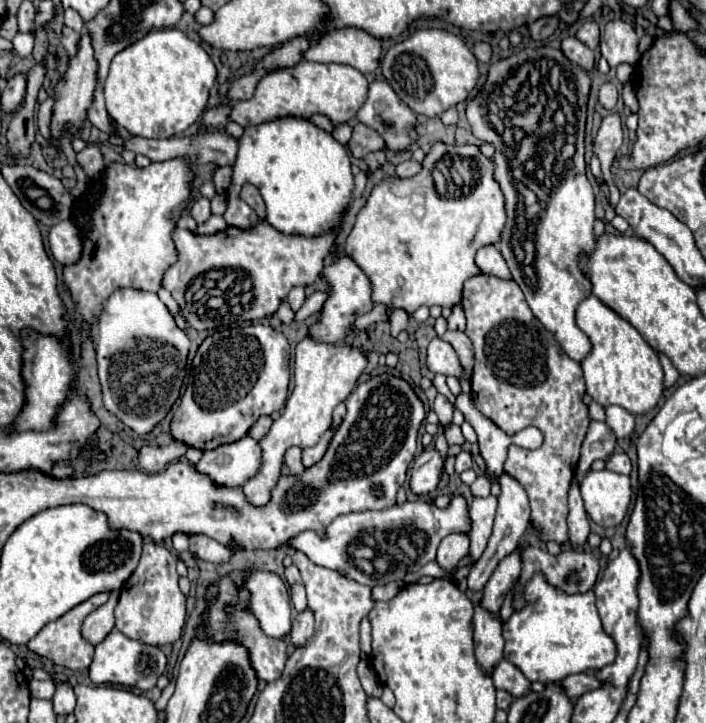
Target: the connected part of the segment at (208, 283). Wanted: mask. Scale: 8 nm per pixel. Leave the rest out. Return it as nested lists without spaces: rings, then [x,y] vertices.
[[[260,222],[256,228],[250,230],[226,228],[212,236],[198,236],[190,230],[174,228],[172,240],[178,250],[178,260],[164,272],[162,286],[170,290],[180,306],[182,316],[196,330],[212,330],[238,320],[258,320],[264,316],[272,316],[278,310],[280,300],[288,296],[292,286],[310,286],[322,274],[324,260],[330,256],[336,236],[338,228],[332,228],[330,232],[324,232],[320,236],[282,234],[266,222]]]

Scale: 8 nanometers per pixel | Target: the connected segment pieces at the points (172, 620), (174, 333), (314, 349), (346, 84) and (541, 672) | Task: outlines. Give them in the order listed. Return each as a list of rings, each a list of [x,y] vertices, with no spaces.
[[[146,542],[138,568],[122,588],[116,606],[116,628],[132,640],[148,646],[166,646],[180,638],[186,620],[186,596],[178,588],[176,558],[162,546]]]
[[[118,288],[104,304],[98,318],[98,342],[96,342],[96,360],[98,376],[102,384],[104,404],[114,412],[128,428],[138,434],[148,434],[172,408],[180,396],[180,386],[186,374],[186,356],[190,340],[184,330],[180,330],[156,292],[146,292],[138,288]]]
[[[304,336],[296,346],[294,358],[294,390],[288,396],[288,402],[278,420],[274,420],[270,432],[260,440],[262,446],[262,466],[260,472],[248,480],[242,488],[246,498],[256,504],[264,506],[270,500],[270,490],[276,486],[276,480],[282,472],[282,456],[286,448],[300,446],[308,448],[320,440],[320,436],[332,424],[334,408],[344,402],[350,392],[354,390],[360,374],[368,366],[368,354],[362,346],[348,346],[348,344],[330,344],[314,340],[312,336]]]
[[[300,60],[292,68],[278,68],[266,72],[254,96],[248,100],[230,102],[230,120],[240,124],[242,128],[258,126],[262,122],[280,118],[280,116],[300,116],[310,118],[312,114],[326,114],[334,124],[350,122],[358,108],[364,104],[364,96],[368,92],[368,80],[362,72],[344,64],[316,64],[308,60]]]
[[[534,576],[532,584],[524,588],[524,598],[528,600],[526,608],[514,612],[504,624],[504,658],[516,664],[530,682],[560,682],[570,674],[600,670],[614,664],[618,654],[616,642],[602,628],[594,592],[568,596],[556,592],[542,576]]]

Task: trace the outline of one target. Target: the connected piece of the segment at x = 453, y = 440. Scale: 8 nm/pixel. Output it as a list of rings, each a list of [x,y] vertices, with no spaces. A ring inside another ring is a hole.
[[[450,424],[450,428],[446,430],[446,440],[448,440],[448,444],[460,444],[460,446],[466,442],[460,426],[456,426],[456,424]]]

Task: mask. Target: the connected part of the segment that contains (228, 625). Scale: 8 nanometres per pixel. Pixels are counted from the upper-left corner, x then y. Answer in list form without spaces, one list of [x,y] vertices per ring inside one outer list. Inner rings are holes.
[[[230,574],[220,576],[216,586],[218,586],[216,600],[206,608],[206,616],[204,616],[204,622],[200,626],[206,632],[208,642],[216,642],[216,644],[222,644],[222,642],[228,642],[228,640],[236,642],[236,644],[240,644],[240,646],[244,646],[248,650],[250,666],[254,668],[258,680],[272,682],[272,680],[280,678],[280,674],[284,670],[284,664],[286,664],[286,658],[288,658],[286,640],[284,638],[266,636],[262,632],[262,628],[260,628],[258,618],[248,608],[242,608],[242,610],[236,610],[236,612],[228,612],[228,606],[236,606],[238,604],[238,584],[236,584],[236,580]]]

